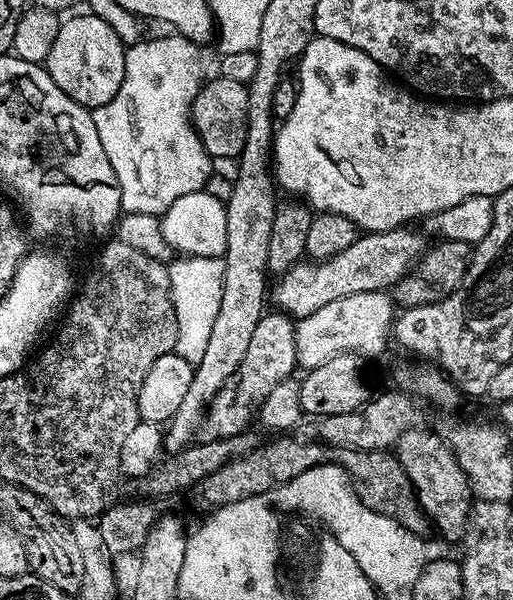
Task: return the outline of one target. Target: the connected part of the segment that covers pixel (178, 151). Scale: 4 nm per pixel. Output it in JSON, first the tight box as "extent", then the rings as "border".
{"extent":[92,31,233,215],"border":[[[175,31],[170,35],[154,37],[151,41],[139,39],[129,46],[124,59],[124,83],[120,83],[120,91],[116,91],[116,96],[108,103],[92,111],[96,137],[104,146],[104,155],[108,155],[112,171],[116,171],[122,208],[127,213],[161,215],[168,207],[172,207],[172,203],[176,203],[176,199],[180,199],[180,195],[192,195],[197,189],[206,189],[221,201],[231,197],[233,182],[228,177],[214,175],[209,179],[212,158],[206,154],[206,148],[200,143],[190,123],[190,108],[200,88],[198,72],[202,65],[198,62],[199,46]]]}

